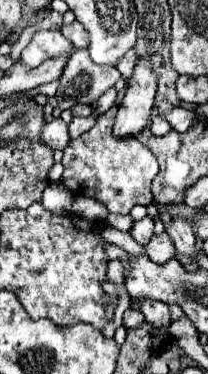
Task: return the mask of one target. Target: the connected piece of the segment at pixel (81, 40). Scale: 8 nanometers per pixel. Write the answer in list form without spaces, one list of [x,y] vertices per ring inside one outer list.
[[[72,22],[70,26],[62,26],[60,32],[76,46],[76,48],[86,48],[90,38],[88,38],[88,32],[86,28],[80,24],[80,22]]]

